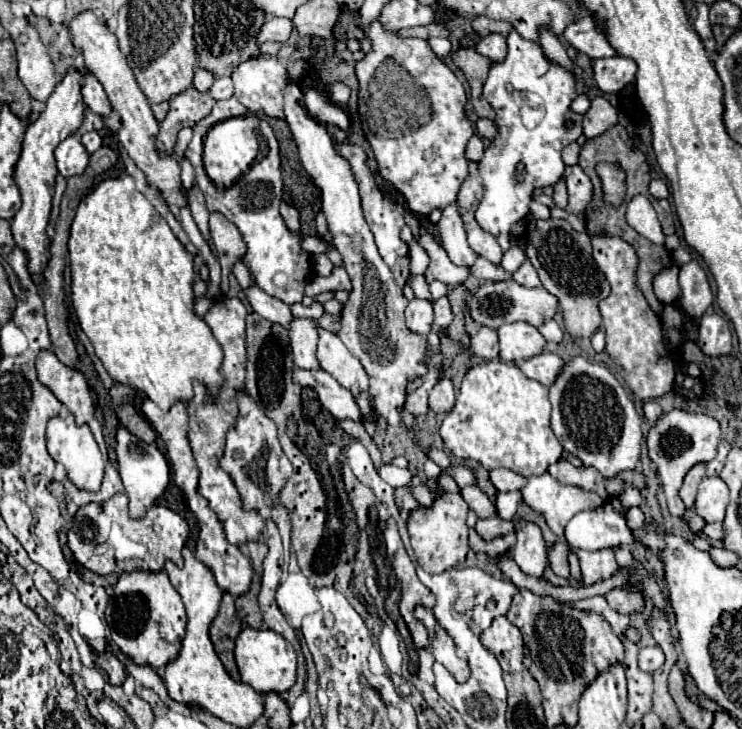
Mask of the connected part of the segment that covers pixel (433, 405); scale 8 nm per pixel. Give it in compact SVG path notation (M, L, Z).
M442 377L434 389L430 391L430 399L428 399L428 405L434 413L448 413L452 407L454 407L454 385L448 377Z

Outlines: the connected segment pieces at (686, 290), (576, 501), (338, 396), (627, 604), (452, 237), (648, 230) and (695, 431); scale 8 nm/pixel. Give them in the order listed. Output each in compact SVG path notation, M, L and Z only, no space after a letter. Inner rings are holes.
M690 261L680 267L680 289L682 289L680 305L694 319L702 317L704 311L714 301L708 285L708 275L698 265L698 261Z
M548 473L528 477L528 483L520 491L522 501L546 519L548 527L558 539L562 537L566 523L576 513L604 505L604 499L596 493L582 491L580 487L564 487Z
M294 369L294 383L300 387L310 387L318 393L322 407L326 407L336 419L354 419L362 421L362 413L358 403L354 401L352 393L340 387L340 383L326 373L324 369L308 371L308 369Z
M622 587L612 589L610 593L606 593L606 599L610 603L612 609L616 609L618 613L632 613L632 611L642 611L644 601L642 601L642 593L626 593Z
M456 203L448 205L442 211L442 217L438 221L438 235L440 235L440 245L446 249L454 265L464 265L464 267L474 265L478 255L466 243L466 233L464 233Z
M636 195L631 199L627 205L626 220L632 229L636 229L652 243L658 243L658 245L664 243L664 233L658 223L656 211L646 197Z
M674 409L670 413L664 413L648 431L646 447L652 463L656 465L658 477L662 481L662 489L668 501L668 509L674 517L682 517L686 507L678 497L678 489L682 487L684 475L696 465L696 463L708 463L716 457L720 441L720 425L714 417L706 413L690 413L684 409Z

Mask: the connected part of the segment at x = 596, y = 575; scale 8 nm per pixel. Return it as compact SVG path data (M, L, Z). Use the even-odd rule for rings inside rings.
M576 549L576 555L580 559L584 585L589 586L602 579L608 579L618 569L618 563L614 559L614 549L598 549L598 551Z

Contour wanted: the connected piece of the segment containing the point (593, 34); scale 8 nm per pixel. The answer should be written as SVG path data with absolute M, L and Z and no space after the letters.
M590 17L578 19L564 29L564 41L568 41L576 51L588 55L590 59L616 55L616 51L610 47L606 37L598 33L596 27L598 27L596 19Z

